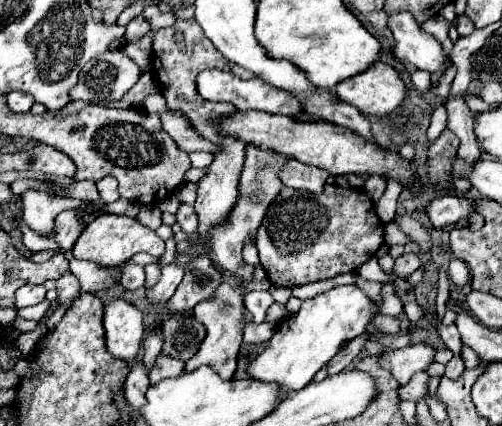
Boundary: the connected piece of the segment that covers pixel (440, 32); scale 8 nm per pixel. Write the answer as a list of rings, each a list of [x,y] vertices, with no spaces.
[[[433,16],[433,18],[429,18],[427,22],[423,22],[425,32],[429,32],[431,36],[435,36],[435,38],[441,42],[443,52],[447,57],[454,46],[454,43],[451,42],[451,40],[449,40],[449,36],[447,36],[449,26],[451,26],[451,22],[449,22],[449,20],[445,20],[443,16]]]

